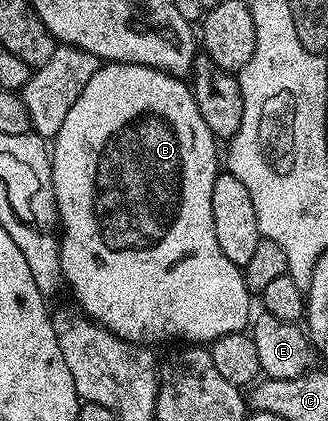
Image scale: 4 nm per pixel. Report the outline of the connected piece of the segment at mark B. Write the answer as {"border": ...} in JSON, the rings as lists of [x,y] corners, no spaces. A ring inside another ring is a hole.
{"border":[[[106,62],[98,69],[95,77],[87,81],[87,89],[79,93],[79,101],[71,105],[63,121],[63,129],[59,129],[57,138],[52,140],[53,192],[57,198],[61,268],[65,274],[65,283],[73,290],[73,295],[77,298],[76,306],[80,310],[128,343],[154,345],[153,343],[165,343],[168,339],[185,339],[181,341],[189,345],[209,345],[228,331],[246,330],[245,300],[249,301],[251,296],[245,284],[245,276],[242,268],[227,261],[223,249],[219,249],[219,241],[215,241],[211,189],[215,189],[219,174],[217,147],[219,140],[211,133],[211,129],[207,129],[207,121],[203,121],[199,105],[195,105],[192,86],[184,78],[138,63]]]}

